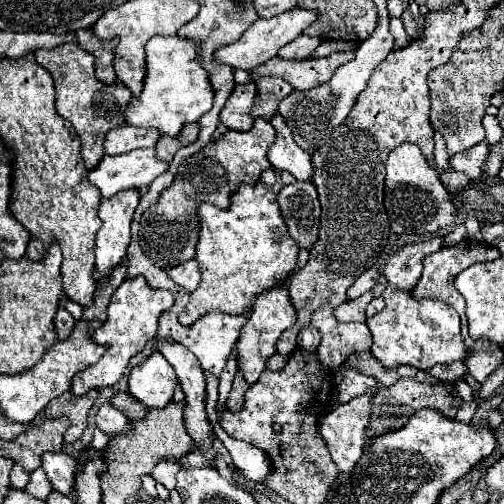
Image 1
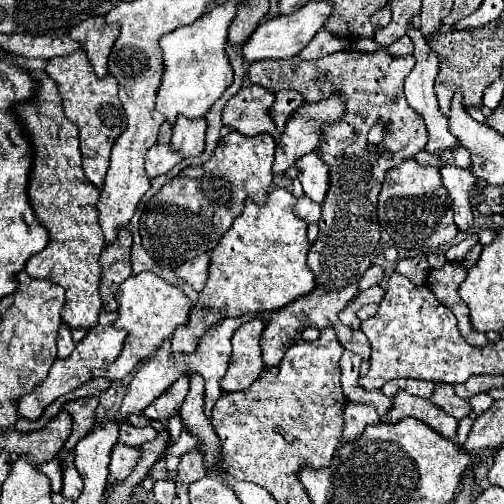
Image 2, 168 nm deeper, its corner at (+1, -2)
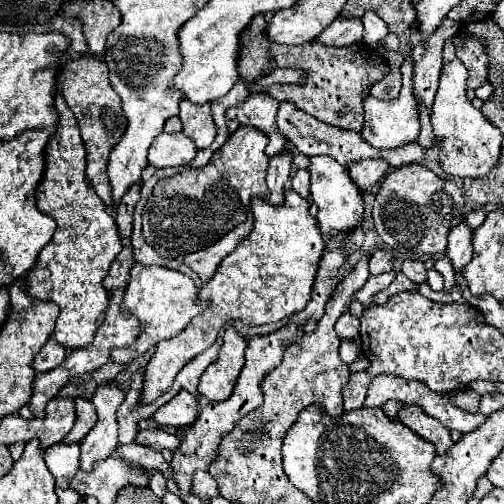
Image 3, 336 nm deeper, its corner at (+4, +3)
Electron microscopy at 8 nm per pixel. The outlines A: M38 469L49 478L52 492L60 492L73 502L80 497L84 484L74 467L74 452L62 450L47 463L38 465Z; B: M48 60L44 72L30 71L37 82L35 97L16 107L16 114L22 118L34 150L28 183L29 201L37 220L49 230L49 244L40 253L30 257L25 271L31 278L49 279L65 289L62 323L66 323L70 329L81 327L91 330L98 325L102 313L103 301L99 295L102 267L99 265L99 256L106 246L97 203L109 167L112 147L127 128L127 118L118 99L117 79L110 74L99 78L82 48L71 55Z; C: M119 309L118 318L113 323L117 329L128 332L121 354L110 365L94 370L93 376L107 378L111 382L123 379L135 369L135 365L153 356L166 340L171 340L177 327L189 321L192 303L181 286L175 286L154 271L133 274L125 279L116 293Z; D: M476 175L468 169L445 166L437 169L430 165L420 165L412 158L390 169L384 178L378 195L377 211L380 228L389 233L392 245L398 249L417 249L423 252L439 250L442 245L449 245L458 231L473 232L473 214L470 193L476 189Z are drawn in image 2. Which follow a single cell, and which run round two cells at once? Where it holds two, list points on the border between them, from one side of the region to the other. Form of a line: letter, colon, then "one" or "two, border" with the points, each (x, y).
A: two, border (58, 454), (63, 460), (60, 492)
B: two, border (44, 72), (57, 86), (64, 114), (77, 127), (84, 176), (99, 188)
C: one
D: two, border (440, 169), (439, 173), (442, 184), (451, 200), (454, 225), (458, 230)

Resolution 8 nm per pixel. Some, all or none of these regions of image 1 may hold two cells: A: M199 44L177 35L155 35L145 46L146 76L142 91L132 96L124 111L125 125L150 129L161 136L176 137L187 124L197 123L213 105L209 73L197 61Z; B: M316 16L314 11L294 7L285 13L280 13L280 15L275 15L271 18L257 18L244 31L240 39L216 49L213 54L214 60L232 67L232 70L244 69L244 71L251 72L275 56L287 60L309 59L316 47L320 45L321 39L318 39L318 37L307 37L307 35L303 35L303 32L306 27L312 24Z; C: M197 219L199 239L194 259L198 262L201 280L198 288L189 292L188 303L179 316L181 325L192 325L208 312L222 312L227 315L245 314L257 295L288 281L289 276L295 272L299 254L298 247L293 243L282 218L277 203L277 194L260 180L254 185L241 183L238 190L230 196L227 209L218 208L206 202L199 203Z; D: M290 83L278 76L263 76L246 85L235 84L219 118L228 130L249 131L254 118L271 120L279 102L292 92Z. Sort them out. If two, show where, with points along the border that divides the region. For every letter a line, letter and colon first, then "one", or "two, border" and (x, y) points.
A: one
B: two, border (302, 34), (300, 33), (284, 44), (277, 51), (277, 55)
C: one
D: two, border (253, 81), (256, 88), (256, 94), (250, 111), (250, 115), (253, 118)

